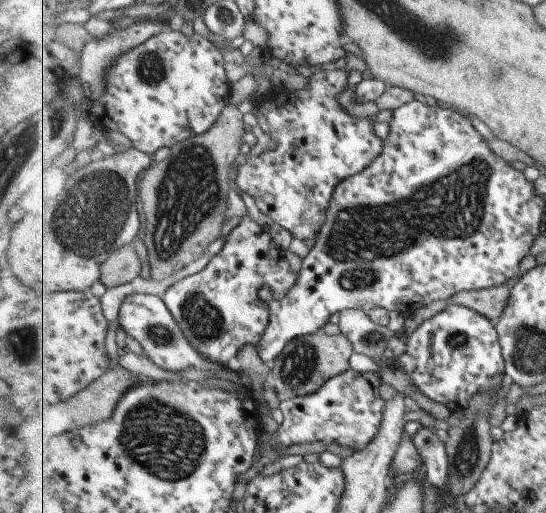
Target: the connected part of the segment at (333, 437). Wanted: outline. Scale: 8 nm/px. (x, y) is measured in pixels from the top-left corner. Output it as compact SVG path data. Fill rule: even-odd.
M349 369L329 379L316 393L283 400L284 420L273 438L277 445L286 447L322 441L361 452L371 445L376 435L380 435L386 402L378 394L378 382L373 373L362 374Z

